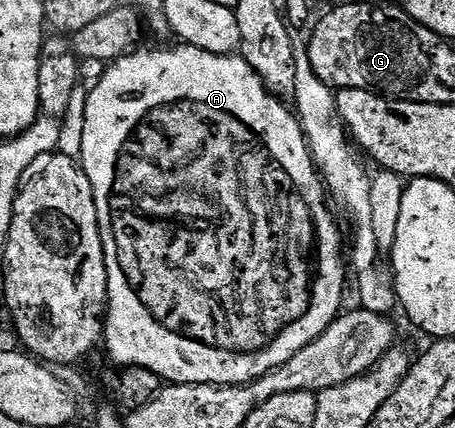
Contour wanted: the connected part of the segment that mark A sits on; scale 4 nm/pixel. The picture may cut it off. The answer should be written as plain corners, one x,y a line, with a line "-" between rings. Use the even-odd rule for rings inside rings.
178,45
175,51
169,51
166,47
154,47
151,51
142,50
135,49
128,55
122,55
119,59
113,60
103,70
107,71
99,77
98,84
89,88
87,112
84,113
83,151
80,165
86,170
86,176
92,185
92,193
96,197
96,213
98,214
100,237
104,245
104,257
108,269
108,302
104,324
104,347
110,350
110,355
115,359
115,364
118,367
143,367
171,384
211,383
213,387
241,387
242,384
256,381
267,375
268,372
276,370
280,365
292,361
292,357
296,357
296,353
300,353
300,349
304,349
304,345
316,341
316,337
320,337
320,333
324,333
324,329
328,329
328,325
332,325
332,321
338,318
343,310
342,294
346,291
346,275
348,279
348,267
344,262
344,247
342,251
342,235
338,232
337,225
334,224
333,213
326,208
328,192
318,172
314,169
310,147
306,143
302,127
298,123
297,114
278,96
270,94
269,89
260,81
260,77
255,75
251,67
246,64
241,54
217,55
189,45

